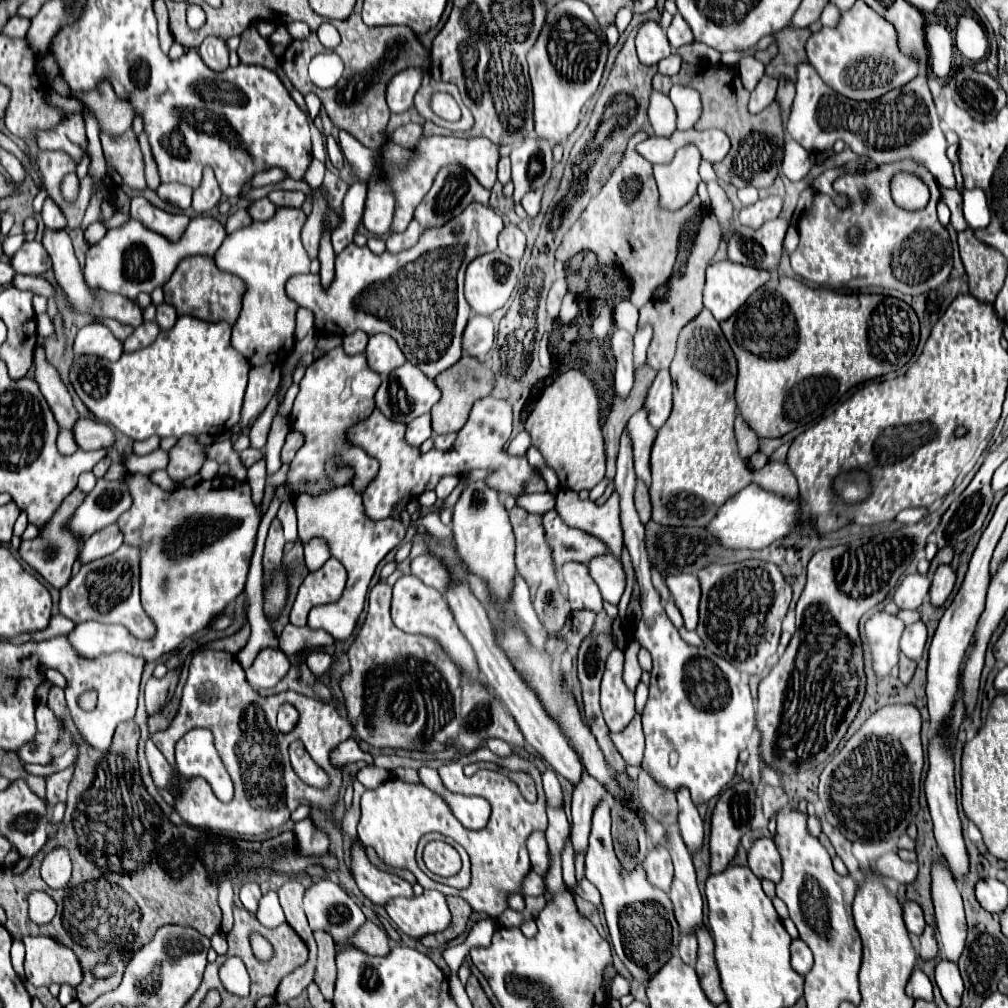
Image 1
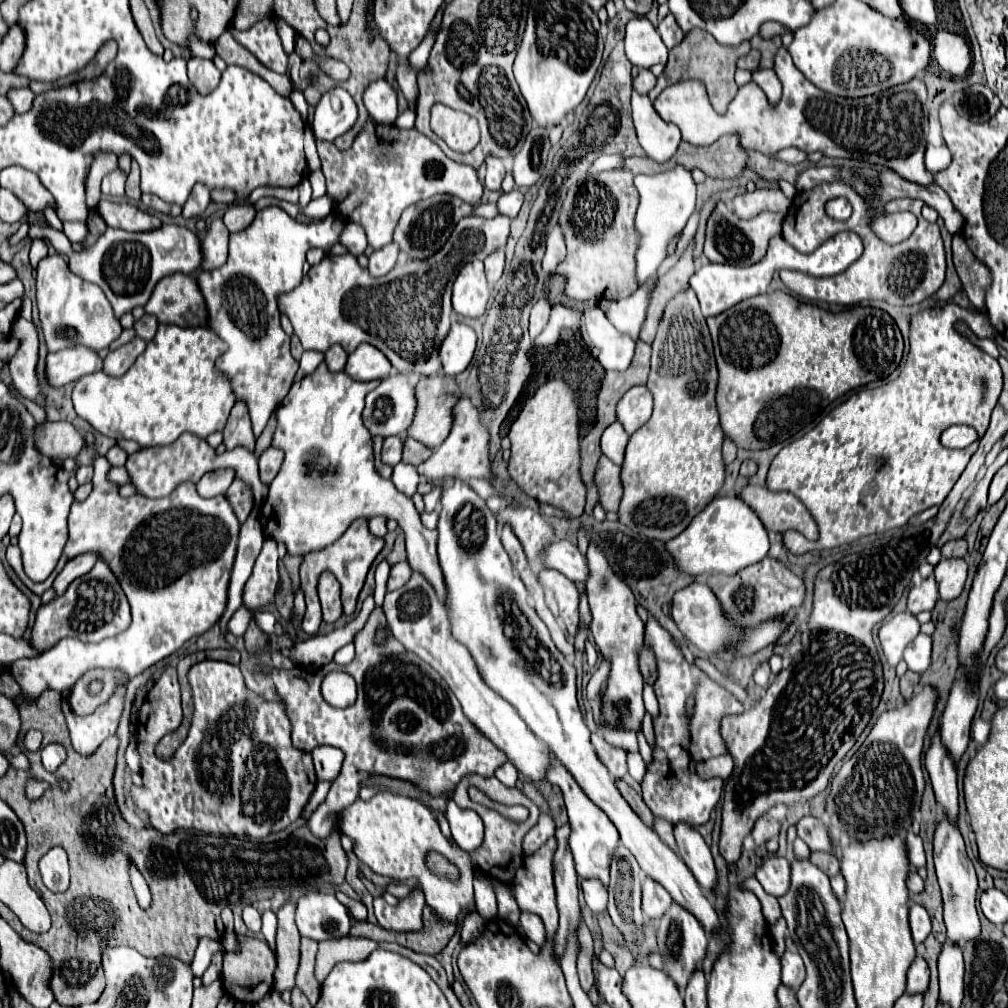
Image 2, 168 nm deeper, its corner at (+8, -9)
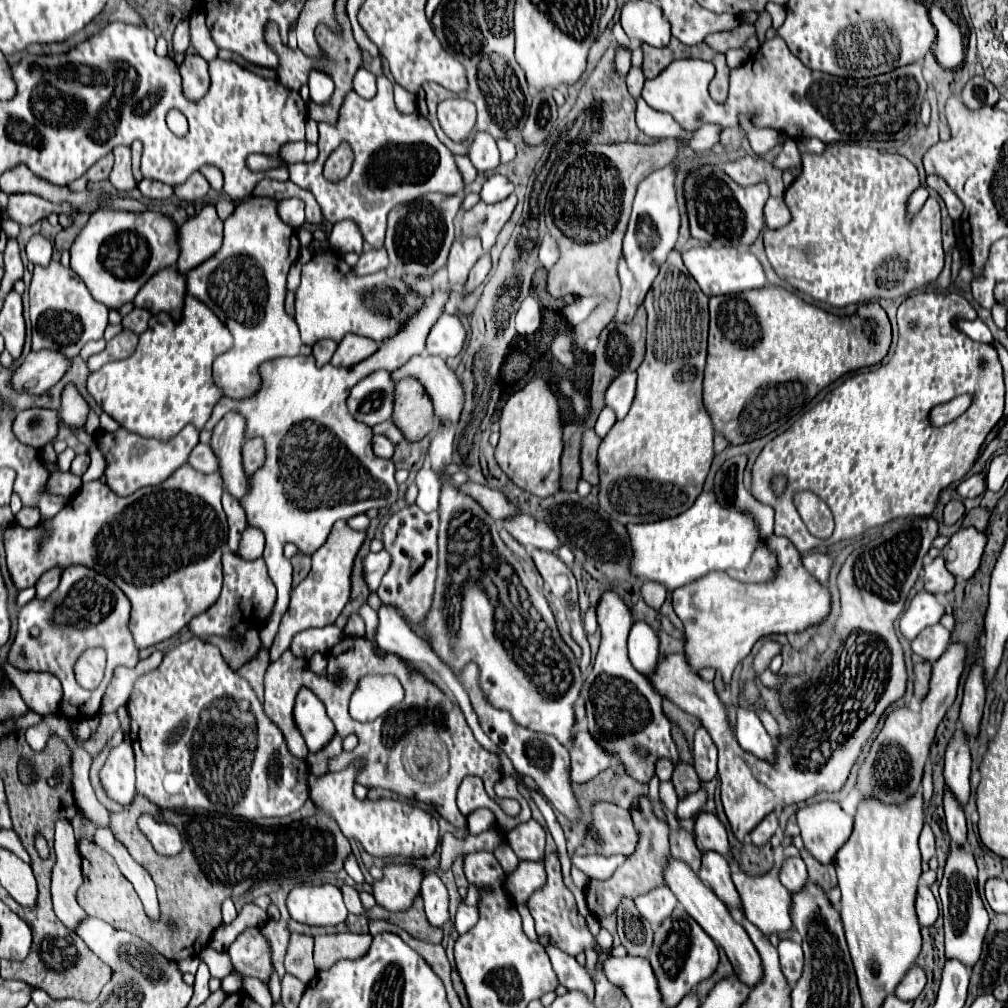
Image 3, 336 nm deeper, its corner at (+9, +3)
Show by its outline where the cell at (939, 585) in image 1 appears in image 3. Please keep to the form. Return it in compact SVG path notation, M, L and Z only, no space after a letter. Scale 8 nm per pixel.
M974 526L960 528L942 550L948 570L952 570L956 578L972 578L980 566L986 542L986 532L980 532Z

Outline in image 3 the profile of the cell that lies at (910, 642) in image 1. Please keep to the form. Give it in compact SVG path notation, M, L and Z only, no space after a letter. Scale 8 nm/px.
M936 624L922 630L918 638L912 640L912 650L930 662L936 662L948 648L948 642L950 642L950 632L942 624Z

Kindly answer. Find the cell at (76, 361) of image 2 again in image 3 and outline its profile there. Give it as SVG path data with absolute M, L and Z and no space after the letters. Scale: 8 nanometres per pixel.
M54 350L30 352L24 362L12 372L12 388L26 394L44 394L50 390L68 370L70 360L62 358Z

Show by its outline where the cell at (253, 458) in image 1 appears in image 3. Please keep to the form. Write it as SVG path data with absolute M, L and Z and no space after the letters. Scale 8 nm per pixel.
M198 444L188 456L188 464L204 474L216 472L216 456L212 454L212 448L208 444Z

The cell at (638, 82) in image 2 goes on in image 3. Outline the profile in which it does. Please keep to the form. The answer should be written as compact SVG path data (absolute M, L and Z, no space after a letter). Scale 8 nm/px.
M630 68L628 72L628 78L626 78L626 86L628 86L628 92L634 100L640 98L640 90L644 86L644 74L640 68Z

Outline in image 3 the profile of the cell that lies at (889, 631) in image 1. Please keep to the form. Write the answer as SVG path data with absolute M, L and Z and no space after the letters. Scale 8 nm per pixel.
M924 590L914 596L910 606L900 616L898 626L904 638L914 640L924 628L938 624L942 616L944 616L944 604L938 600L936 594Z

